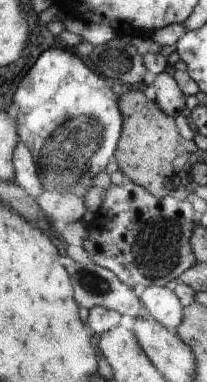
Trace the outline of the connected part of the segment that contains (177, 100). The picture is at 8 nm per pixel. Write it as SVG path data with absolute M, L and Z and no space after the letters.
M164 71L154 77L150 89L155 101L161 104L162 111L175 117L185 108L186 95L174 79L172 72Z

